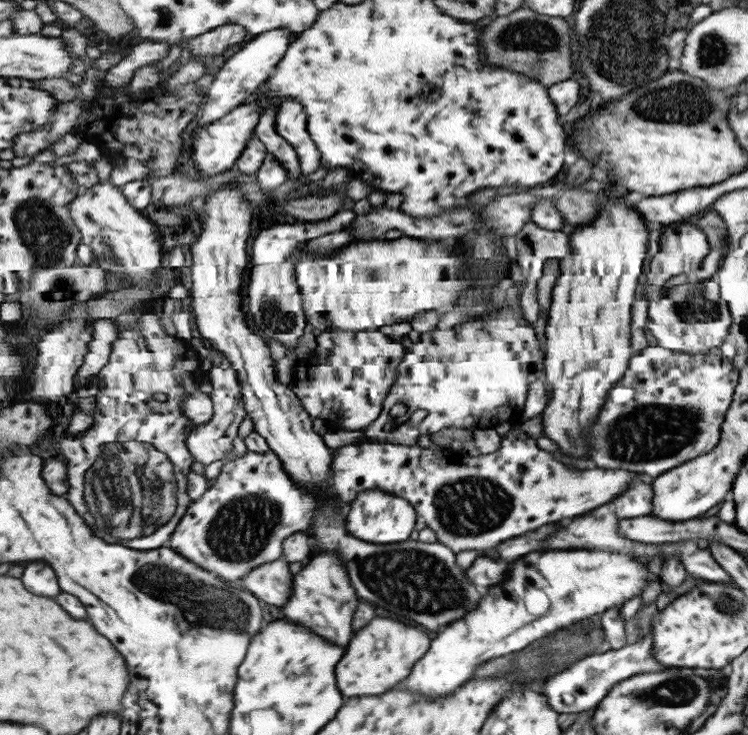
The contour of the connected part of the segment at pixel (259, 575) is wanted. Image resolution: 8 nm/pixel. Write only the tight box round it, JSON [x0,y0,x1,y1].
[243,560,294,608]

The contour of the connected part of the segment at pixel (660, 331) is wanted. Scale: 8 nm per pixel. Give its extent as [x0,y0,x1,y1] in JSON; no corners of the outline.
[646,278,732,355]

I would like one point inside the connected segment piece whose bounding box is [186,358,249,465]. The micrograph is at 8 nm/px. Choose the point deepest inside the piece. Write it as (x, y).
(209, 442)

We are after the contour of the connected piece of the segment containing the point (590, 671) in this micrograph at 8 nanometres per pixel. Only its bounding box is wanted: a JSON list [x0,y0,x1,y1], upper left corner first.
[541,628,677,714]

